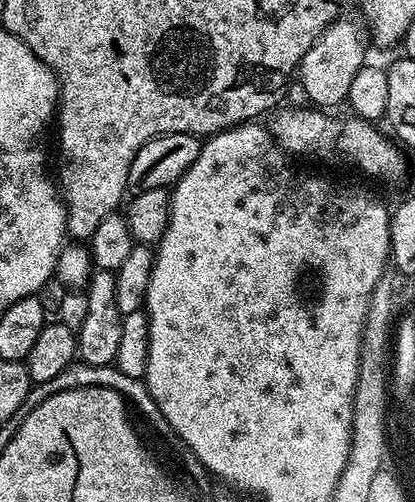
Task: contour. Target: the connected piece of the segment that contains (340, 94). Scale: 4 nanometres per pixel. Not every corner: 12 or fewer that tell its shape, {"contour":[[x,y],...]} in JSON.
{"contour":[[336,18],[305,52],[297,82],[315,108],[343,106],[369,34]]}

